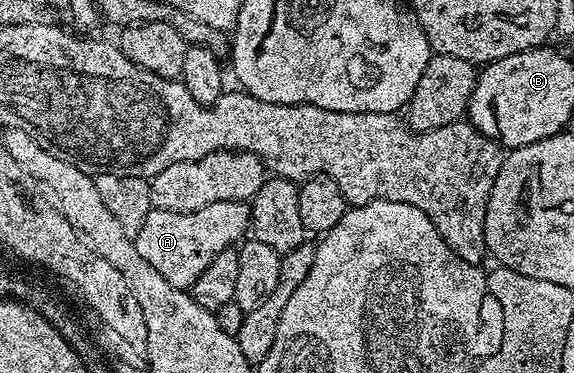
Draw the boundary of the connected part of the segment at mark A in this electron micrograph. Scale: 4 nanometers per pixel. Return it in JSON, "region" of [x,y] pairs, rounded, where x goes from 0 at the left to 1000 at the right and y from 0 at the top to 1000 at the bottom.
{"region":[[[422,536],[378,539],[333,568],[265,555],[253,576],[233,649],[247,689],[298,767],[326,780],[380,678],[404,665],[425,633],[422,625],[432,622],[436,601],[437,563]]]}

